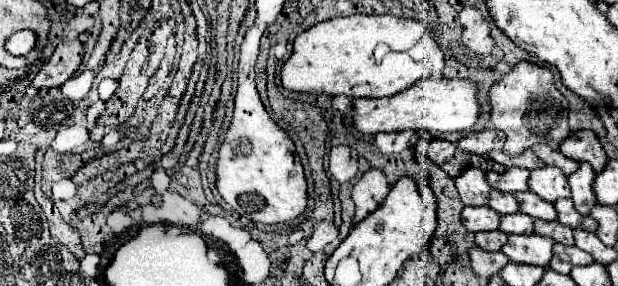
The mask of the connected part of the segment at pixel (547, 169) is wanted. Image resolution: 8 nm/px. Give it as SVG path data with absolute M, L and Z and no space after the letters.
M542 166L530 172L528 186L534 194L546 202L556 202L558 198L570 198L570 186L562 170L554 166Z

